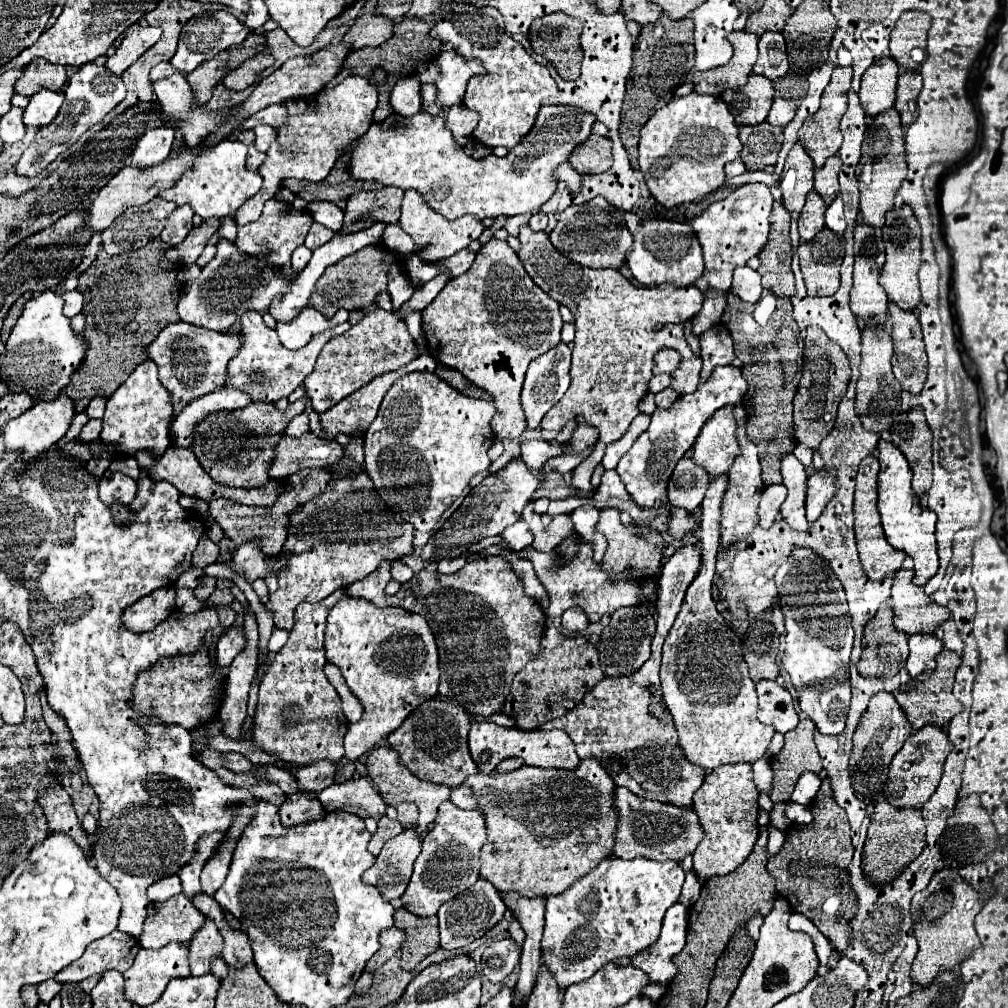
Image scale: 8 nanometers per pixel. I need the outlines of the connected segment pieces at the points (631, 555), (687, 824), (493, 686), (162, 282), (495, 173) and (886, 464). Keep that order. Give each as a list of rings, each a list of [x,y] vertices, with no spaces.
[[[602,508],[600,520],[598,520],[598,532],[602,532],[608,540],[608,548],[604,552],[602,562],[596,562],[594,546],[588,544],[582,536],[578,538],[578,552],[572,560],[562,562],[562,556],[558,552],[532,552],[528,560],[534,564],[538,580],[544,584],[544,588],[550,594],[550,608],[548,618],[554,620],[564,610],[572,606],[580,606],[590,622],[600,622],[602,616],[614,614],[620,606],[634,606],[640,604],[640,590],[642,584],[648,578],[656,578],[662,570],[662,558],[664,558],[664,534],[648,528],[630,524],[624,526],[620,522],[620,510],[618,508]]]
[[[628,788],[614,790],[614,806],[618,808],[618,830],[614,856],[618,858],[650,858],[682,862],[702,842],[704,830],[692,808],[678,808],[674,804],[654,802],[632,794]]]
[[[488,556],[466,564],[454,574],[422,570],[420,590],[400,590],[394,596],[384,592],[388,582],[390,564],[382,562],[366,580],[350,584],[346,594],[366,598],[374,606],[400,606],[426,618],[440,650],[438,692],[464,706],[468,714],[490,716],[498,712],[510,692],[514,674],[538,656],[540,638],[546,628],[542,608],[524,594],[510,562],[500,556]]]
[[[156,238],[130,254],[100,254],[92,266],[80,274],[78,292],[84,296],[86,356],[82,368],[74,372],[70,384],[62,390],[74,400],[76,412],[84,412],[88,402],[96,396],[108,398],[126,376],[148,358],[144,356],[146,344],[150,344],[166,324],[180,320],[176,304],[182,286],[176,282],[176,274],[182,266],[162,256],[166,248],[170,246]]]
[[[542,106],[536,124],[532,126],[530,134],[504,158],[488,156],[484,160],[474,160],[464,154],[462,146],[454,142],[452,132],[446,128],[442,116],[430,116],[428,112],[418,112],[410,118],[406,116],[390,116],[386,122],[374,122],[368,132],[350,142],[342,156],[348,158],[348,174],[354,180],[368,180],[382,186],[396,186],[402,190],[414,188],[422,194],[426,204],[442,214],[446,220],[456,220],[460,216],[472,214],[478,220],[496,218],[496,216],[516,216],[526,212],[536,212],[544,202],[548,202],[556,190],[556,180],[552,170],[568,160],[570,152],[582,144],[590,136],[590,128],[594,124],[594,116],[586,112],[578,112],[576,108],[568,106]]]
[[[878,442],[878,508],[882,516],[882,528],[890,546],[904,550],[914,560],[914,584],[924,586],[938,570],[938,554],[936,554],[936,514],[924,510],[920,506],[920,498],[910,486],[912,470],[904,458],[904,454],[890,442]]]

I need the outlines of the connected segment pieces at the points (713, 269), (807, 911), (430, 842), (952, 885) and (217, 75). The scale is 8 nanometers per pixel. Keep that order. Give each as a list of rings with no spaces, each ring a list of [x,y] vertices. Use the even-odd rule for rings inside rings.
[[[744,184],[730,192],[724,200],[710,204],[700,216],[692,220],[692,228],[700,240],[704,254],[704,274],[696,280],[696,286],[706,294],[714,290],[724,294],[730,290],[732,272],[738,266],[746,266],[750,258],[758,256],[768,242],[772,214],[772,194],[766,184]]]
[[[824,778],[822,780],[822,788],[820,792],[816,794],[816,798],[812,800],[810,804],[810,810],[812,810],[812,822],[810,824],[790,824],[788,830],[786,830],[786,842],[782,846],[782,850],[772,856],[768,860],[768,872],[776,878],[776,890],[782,898],[786,898],[792,906],[792,910],[796,912],[802,912],[806,918],[812,920],[812,924],[834,944],[836,950],[842,950],[848,946],[850,938],[846,934],[846,924],[848,920],[854,916],[856,912],[856,896],[850,888],[850,880],[848,880],[848,864],[852,860],[852,852],[854,852],[854,846],[850,842],[850,824],[848,824],[848,818],[846,818],[846,812],[836,804],[834,796],[832,796],[832,786],[830,786],[830,778]],[[828,896],[838,896],[840,904],[842,904],[842,918],[838,914],[838,908],[840,904],[836,906],[836,910],[828,910],[824,906],[826,898]]]
[[[444,802],[438,808],[434,824],[436,826],[422,840],[422,852],[414,862],[412,880],[402,894],[404,908],[416,916],[434,916],[446,900],[464,892],[480,878],[480,848],[486,840],[482,814],[478,810],[460,810],[452,802]]]
[[[954,870],[938,872],[932,884],[912,898],[912,924],[920,946],[910,972],[914,984],[922,988],[930,986],[942,970],[954,970],[958,964],[970,958],[974,950],[980,948],[980,940],[974,930],[974,918],[980,912],[982,902],[984,900],[980,894],[968,882],[964,882],[962,876],[956,876]]]
[[[220,52],[212,60],[202,62],[194,72],[186,74],[190,88],[194,88],[194,96],[198,96],[198,104],[206,104],[212,96],[216,84],[226,76],[226,52]]]

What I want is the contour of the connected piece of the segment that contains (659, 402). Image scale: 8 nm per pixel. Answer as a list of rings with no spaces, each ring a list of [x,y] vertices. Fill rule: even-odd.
[[[666,388],[666,390],[662,390],[662,392],[656,394],[656,406],[658,408],[670,408],[678,396],[680,394],[674,392],[674,388]]]

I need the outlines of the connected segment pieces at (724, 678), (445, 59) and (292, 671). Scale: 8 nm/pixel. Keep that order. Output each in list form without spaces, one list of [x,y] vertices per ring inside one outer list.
[[[726,476],[714,478],[702,502],[700,548],[702,568],[686,590],[682,610],[664,642],[660,682],[662,698],[668,706],[678,732],[678,744],[686,760],[706,772],[734,762],[756,762],[766,756],[774,728],[756,718],[756,688],[748,676],[742,658],[742,644],[736,632],[726,624],[712,600],[712,580],[716,576],[716,558],[720,548],[720,502],[726,490]]]
[[[444,50],[438,56],[438,64],[442,70],[442,78],[438,80],[438,104],[444,110],[458,104],[464,96],[468,78],[474,74],[484,74],[484,68],[478,60],[464,60],[454,50]]]
[[[336,590],[322,602],[298,604],[288,642],[280,652],[274,654],[266,674],[260,680],[252,742],[264,752],[278,756],[288,766],[308,766],[318,760],[338,762],[344,756],[342,738],[346,734],[348,720],[342,712],[340,696],[322,672],[326,664],[326,616],[328,608],[334,606],[340,598],[342,590]]]

